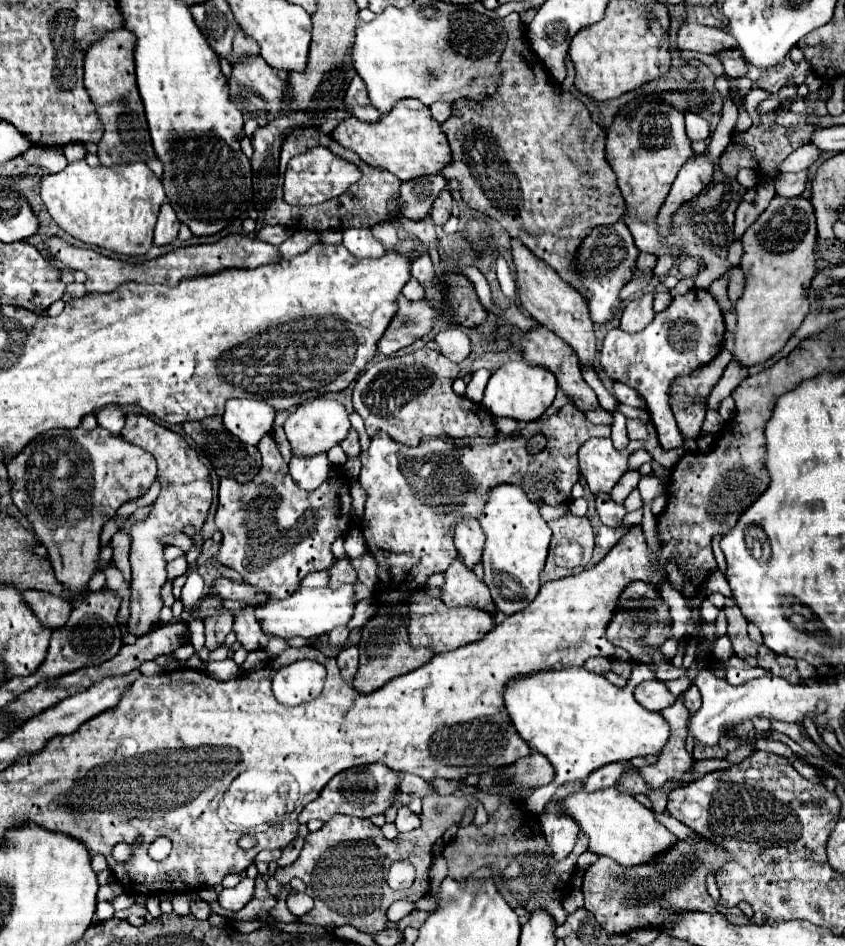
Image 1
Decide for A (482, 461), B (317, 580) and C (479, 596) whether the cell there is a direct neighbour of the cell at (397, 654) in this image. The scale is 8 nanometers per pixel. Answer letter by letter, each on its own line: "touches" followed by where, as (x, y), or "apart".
A: touches (400, 618)
B: apart
C: apart

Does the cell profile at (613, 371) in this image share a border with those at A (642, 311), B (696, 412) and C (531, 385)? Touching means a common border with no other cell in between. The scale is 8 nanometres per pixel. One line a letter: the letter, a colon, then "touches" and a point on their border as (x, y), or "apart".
A: touches (638, 331)
B: touches (670, 386)
C: apart

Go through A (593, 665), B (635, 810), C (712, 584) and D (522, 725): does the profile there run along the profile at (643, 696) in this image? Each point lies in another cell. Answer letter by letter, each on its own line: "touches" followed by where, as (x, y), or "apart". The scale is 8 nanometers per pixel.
A: apart
B: apart
C: apart
D: touches (643, 705)

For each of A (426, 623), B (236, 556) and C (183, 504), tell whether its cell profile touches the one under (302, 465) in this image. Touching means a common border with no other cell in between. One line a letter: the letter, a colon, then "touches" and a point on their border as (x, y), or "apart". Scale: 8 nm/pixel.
A: apart
B: touches (302, 487)
C: apart

